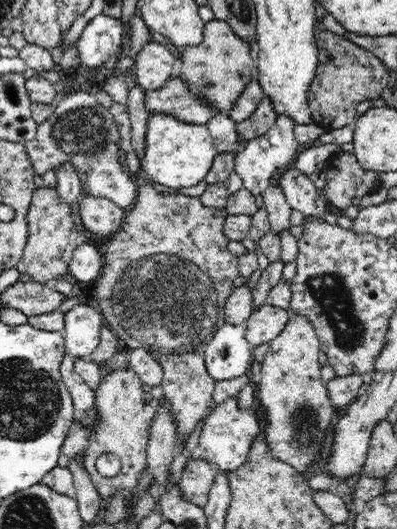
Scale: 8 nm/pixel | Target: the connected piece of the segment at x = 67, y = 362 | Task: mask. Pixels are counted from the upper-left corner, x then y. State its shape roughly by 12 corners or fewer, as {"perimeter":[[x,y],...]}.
{"perimeter":[[65,354],[59,366],[74,401],[74,420],[88,430],[97,419],[95,391]]}

